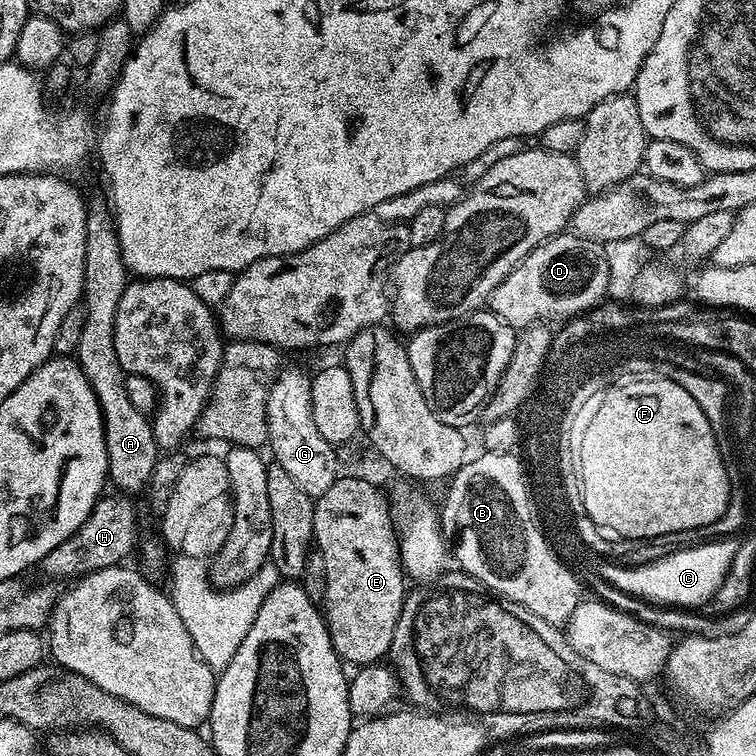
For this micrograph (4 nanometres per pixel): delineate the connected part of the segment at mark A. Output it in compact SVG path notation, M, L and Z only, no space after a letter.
M91 205L86 218L86 262L82 293L84 325L74 359L79 364L82 374L86 374L100 407L106 438L108 480L116 483L120 487L117 489L124 494L145 491L158 459L152 421L137 410L134 402L130 402L130 394L126 394L124 381L126 373L118 362L118 350L114 350L114 314L118 310L124 286L129 280L130 274L124 267L116 222L109 205Z

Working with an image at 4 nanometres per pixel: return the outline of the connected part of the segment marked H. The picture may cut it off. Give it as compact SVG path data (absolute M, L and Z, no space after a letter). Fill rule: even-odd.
M124 494L108 495L101 495L92 507L86 522L82 522L77 532L70 534L66 542L54 546L54 550L50 550L50 554L46 554L46 558L40 560L38 571L44 575L41 577L52 582L68 579L71 581L73 578L84 577L89 572L98 571L100 568L119 565L128 560L126 558L132 551L132 555L137 551L136 524L128 520L129 497Z

